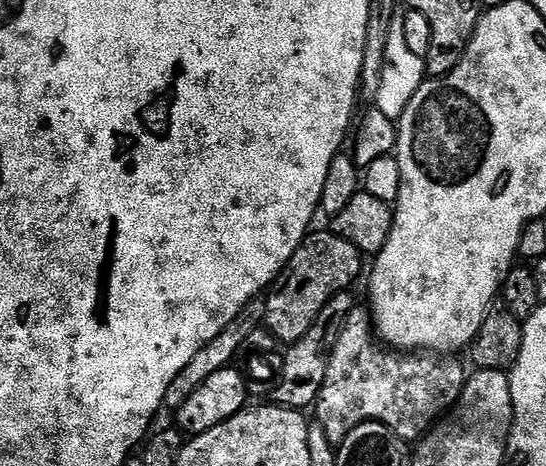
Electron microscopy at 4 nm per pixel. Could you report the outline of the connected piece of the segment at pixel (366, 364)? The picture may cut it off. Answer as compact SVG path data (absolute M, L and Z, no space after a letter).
M353 305L346 320L340 323L340 331L336 337L334 348L328 357L326 380L322 384L322 392L318 392L314 407L315 425L326 432L326 440L334 448L340 447L344 437L355 426L363 422L380 422L412 444L424 437L429 429L435 427L456 405L466 381L466 369L460 362L455 362L452 356L437 356L432 352L396 353L385 348L378 341L378 335L372 325L372 316L367 305Z

